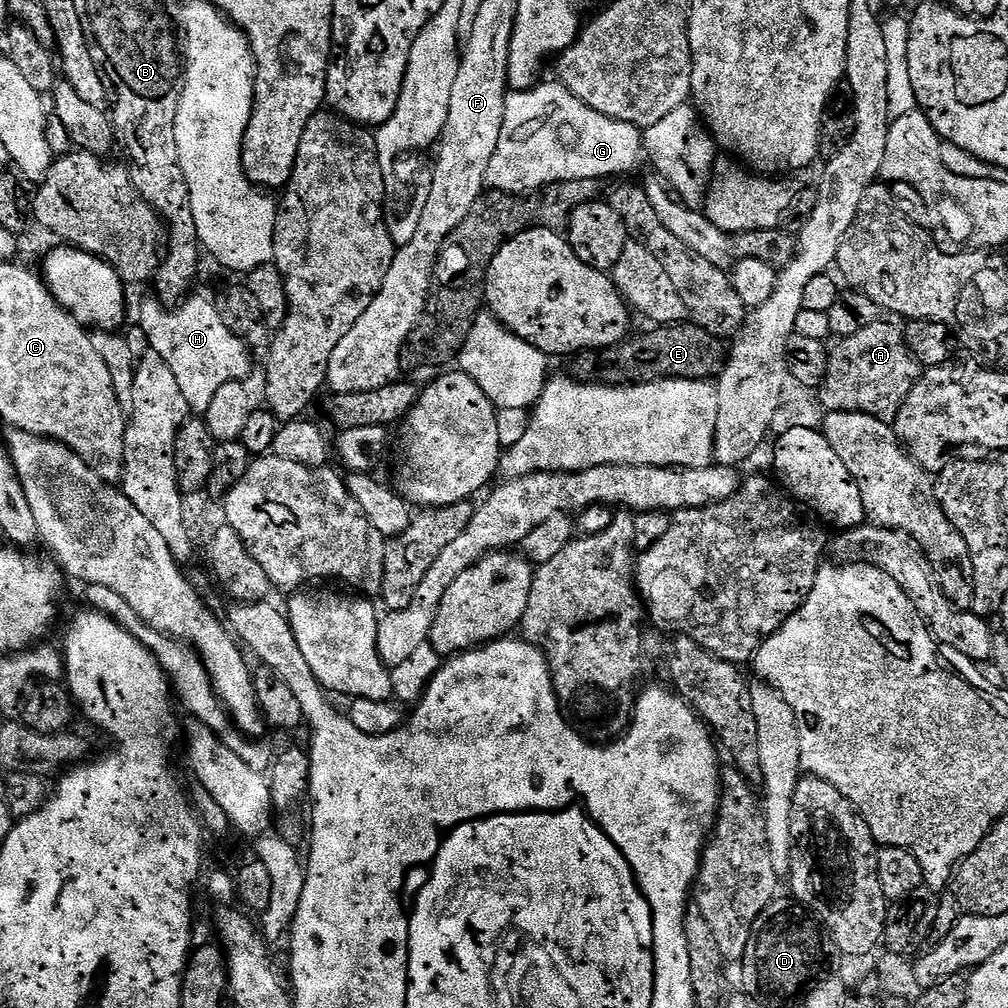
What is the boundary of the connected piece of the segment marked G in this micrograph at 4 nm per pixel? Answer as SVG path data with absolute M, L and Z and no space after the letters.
M559 82L544 83L509 91L504 97L504 121L498 134L498 146L494 150L494 158L490 158L486 166L486 184L489 189L523 194L574 178L603 181L604 176L620 176L630 171L639 162L640 156L642 160L641 129L614 118L606 118L606 114L598 114L598 110L574 98L574 94L570 94L570 90L566 90Z

